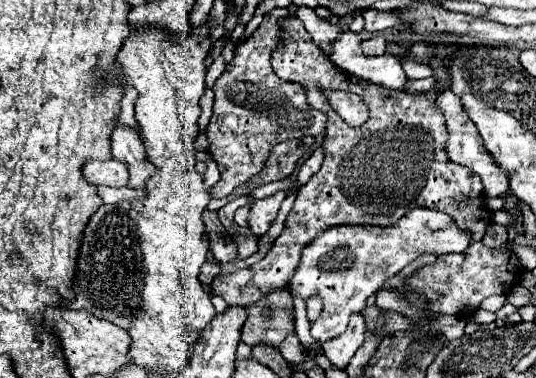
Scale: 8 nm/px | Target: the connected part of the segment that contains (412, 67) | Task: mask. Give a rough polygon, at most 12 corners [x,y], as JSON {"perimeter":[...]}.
{"perimeter":[[413,61],[402,63],[409,80],[429,78],[434,75],[427,65]]}

